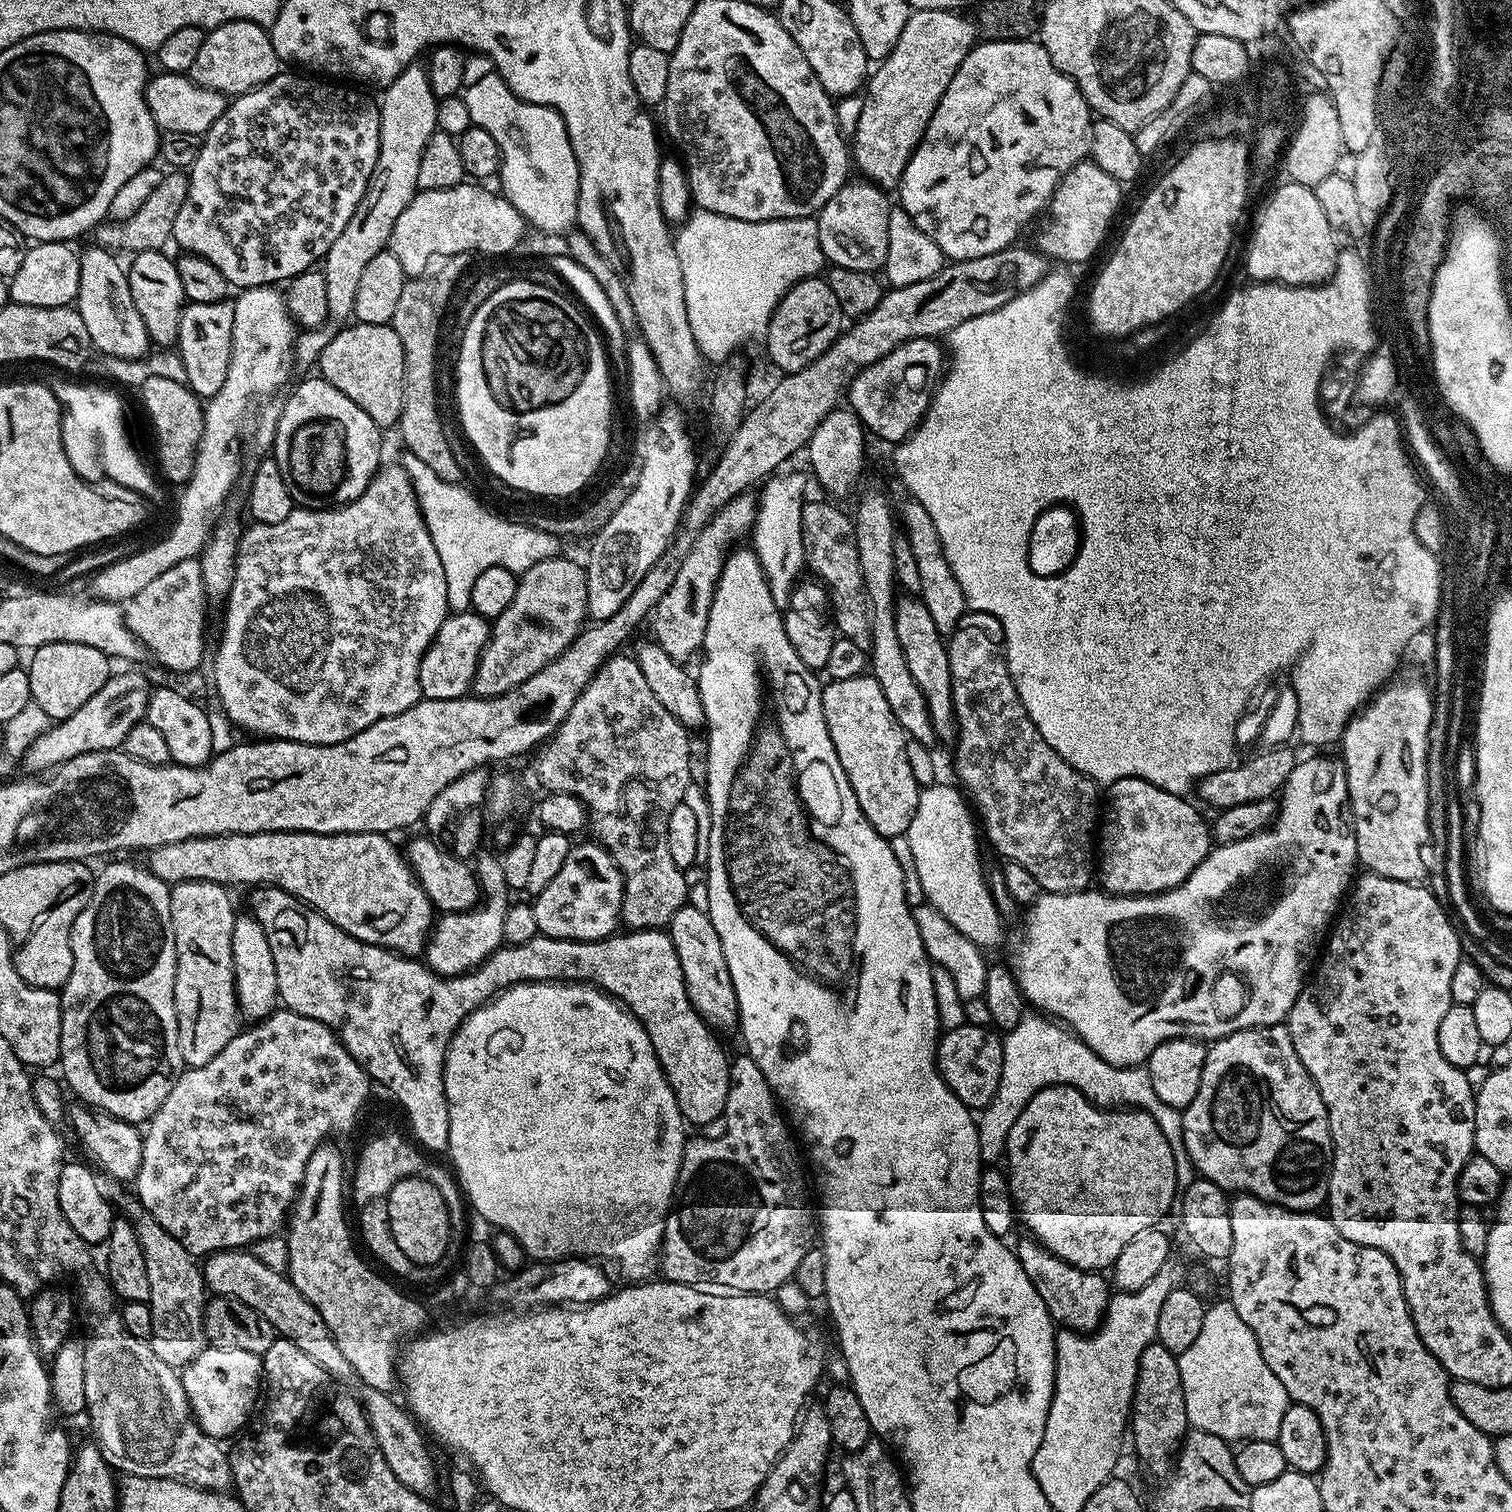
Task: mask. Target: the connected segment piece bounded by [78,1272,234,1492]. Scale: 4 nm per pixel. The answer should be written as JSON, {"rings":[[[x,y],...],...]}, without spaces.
{"rings":[[[84,1272],[80,1276],[80,1296],[78,1292],[78,1304],[84,1307],[84,1312],[88,1315],[88,1340],[83,1341],[84,1357],[86,1358],[86,1406],[84,1412],[88,1420],[92,1423],[92,1432],[95,1443],[101,1452],[104,1453],[104,1461],[107,1462],[117,1473],[124,1476],[141,1476],[142,1478],[170,1478],[171,1480],[181,1480],[183,1484],[192,1484],[196,1488],[206,1488],[209,1492],[224,1492],[233,1487],[232,1478],[232,1462],[229,1453],[224,1452],[224,1444],[216,1440],[212,1436],[205,1434],[200,1429],[200,1424],[196,1421],[192,1408],[188,1404],[186,1398],[186,1390],[180,1381],[180,1372],[175,1367],[166,1362],[162,1362],[162,1358],[158,1358],[158,1354],[154,1354],[151,1343],[148,1340],[139,1340],[134,1338],[134,1334],[130,1334],[130,1330],[126,1330],[126,1326],[122,1322],[119,1311],[114,1307],[112,1309],[112,1300],[114,1301],[114,1293],[112,1285],[108,1283],[103,1275],[95,1276],[92,1272]]]}

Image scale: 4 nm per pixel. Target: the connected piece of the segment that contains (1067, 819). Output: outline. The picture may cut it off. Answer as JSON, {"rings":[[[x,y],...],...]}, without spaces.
{"rings":[[[957,627],[956,631],[946,640],[950,658],[950,678],[952,679],[953,714],[956,723],[954,747],[956,747],[956,776],[960,779],[959,787],[966,793],[967,799],[978,817],[983,837],[988,838],[989,842],[996,847],[997,854],[1004,856],[1005,861],[1013,860],[1018,862],[1018,866],[1030,870],[1030,874],[1034,874],[1034,878],[1045,892],[1085,891],[1091,885],[1088,883],[1091,880],[1093,883],[1094,880],[1094,849],[1098,844],[1098,817],[1102,812],[1101,805],[1098,803],[1098,792],[1096,796],[1098,785],[1096,781],[1088,776],[1083,776],[1078,770],[1074,770],[1074,766],[1070,766],[1070,762],[1066,762],[1062,758],[1062,754],[1058,754],[1058,750],[1054,750],[1054,746],[1050,746],[1050,742],[1046,742],[1046,738],[1042,738],[1042,734],[1038,734],[1038,726],[1034,726],[1030,714],[1026,714],[1026,706],[1022,706],[1022,698],[1018,698],[1018,690],[1010,678],[1008,663],[1004,661],[997,641],[995,644],[980,628],[964,627]]]}

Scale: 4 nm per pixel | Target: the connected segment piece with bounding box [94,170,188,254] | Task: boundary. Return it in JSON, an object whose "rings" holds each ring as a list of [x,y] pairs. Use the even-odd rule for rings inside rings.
{"rings":[[[172,170],[161,175],[158,187],[146,197],[146,202],[142,202],[142,206],[135,214],[130,214],[130,218],[125,220],[101,223],[95,229],[95,243],[113,254],[120,254],[120,251],[135,254],[163,249],[164,243],[172,240],[174,218],[178,218],[178,210],[182,210],[182,202],[186,202],[187,193],[188,178],[183,171]]]}

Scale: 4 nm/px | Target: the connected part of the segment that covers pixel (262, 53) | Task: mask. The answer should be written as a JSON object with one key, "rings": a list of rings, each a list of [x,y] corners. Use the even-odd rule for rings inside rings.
{"rings":[[[249,20],[226,22],[205,35],[202,47],[190,66],[188,75],[198,86],[235,98],[270,82],[282,70],[282,61],[274,50],[269,29]]]}

